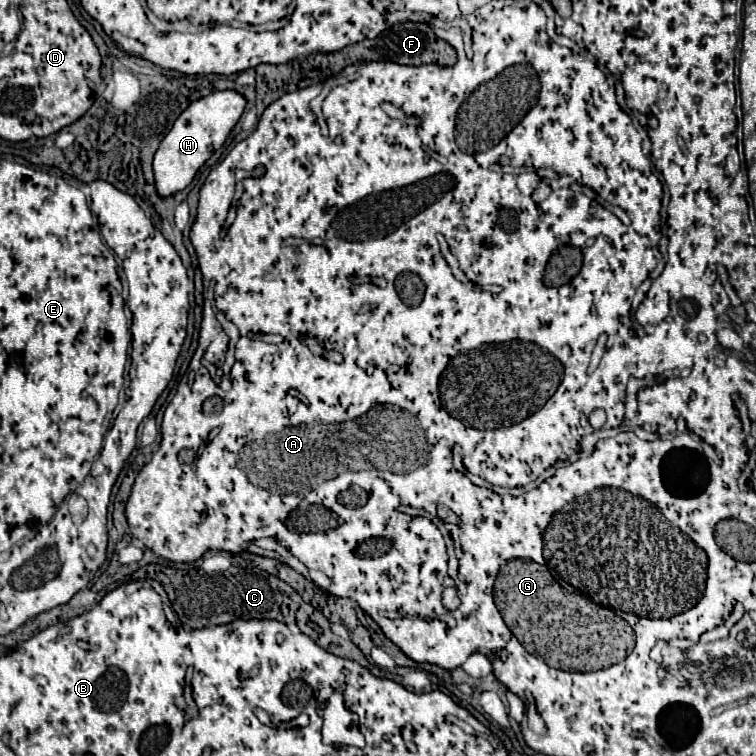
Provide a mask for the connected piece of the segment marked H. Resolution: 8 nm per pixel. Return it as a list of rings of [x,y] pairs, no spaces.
[[[214,91],[190,103],[190,107],[174,121],[174,127],[162,139],[154,155],[154,181],[160,197],[166,199],[186,189],[192,183],[198,169],[210,159],[210,155],[216,149],[224,145],[232,127],[238,123],[244,107],[246,107],[246,99],[236,91]]]

